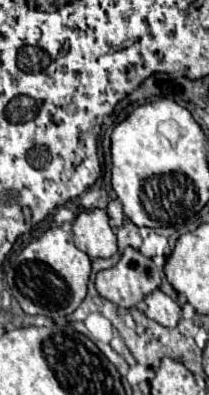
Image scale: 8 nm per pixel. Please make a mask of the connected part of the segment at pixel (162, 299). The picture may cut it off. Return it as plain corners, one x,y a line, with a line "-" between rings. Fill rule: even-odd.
154,290
150,292
146,298
146,316
156,320
158,324
166,326
166,328
174,328
180,320
180,306
166,296
162,290

